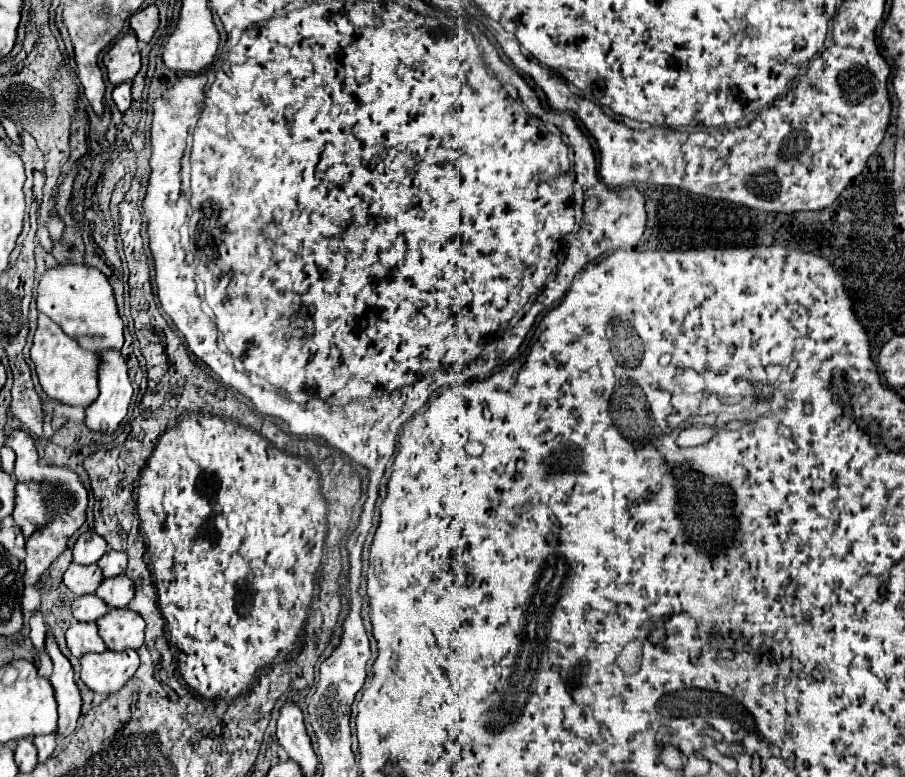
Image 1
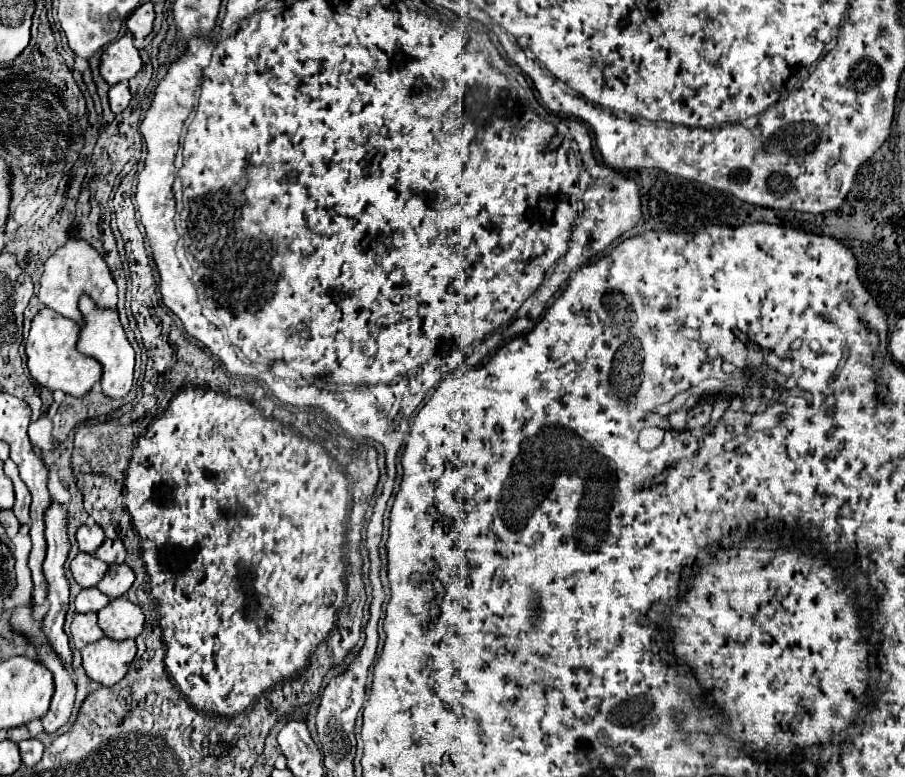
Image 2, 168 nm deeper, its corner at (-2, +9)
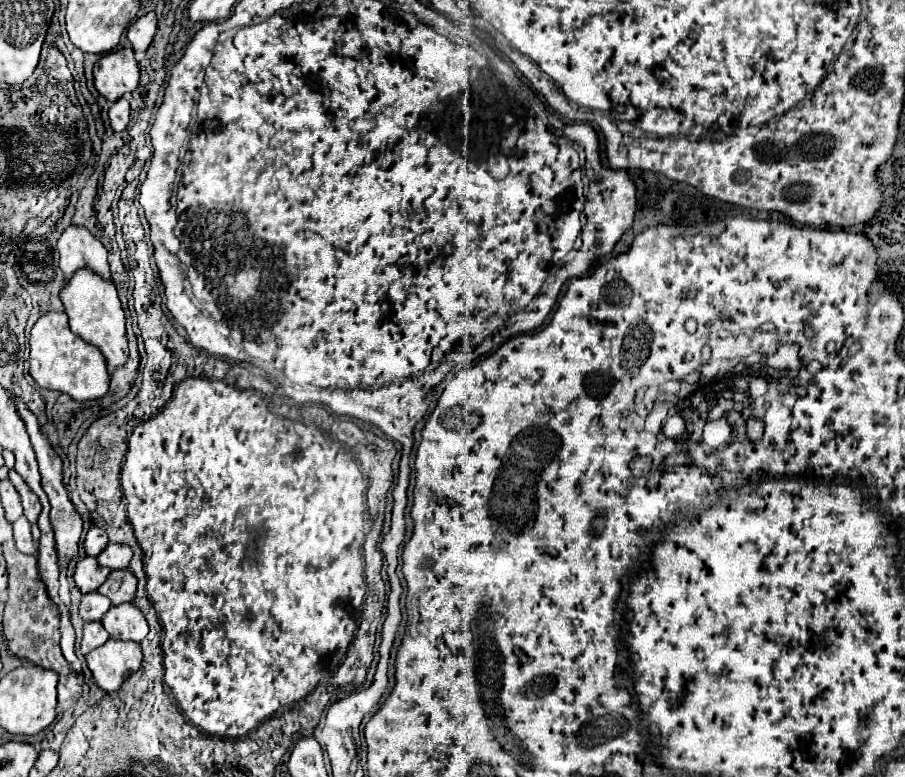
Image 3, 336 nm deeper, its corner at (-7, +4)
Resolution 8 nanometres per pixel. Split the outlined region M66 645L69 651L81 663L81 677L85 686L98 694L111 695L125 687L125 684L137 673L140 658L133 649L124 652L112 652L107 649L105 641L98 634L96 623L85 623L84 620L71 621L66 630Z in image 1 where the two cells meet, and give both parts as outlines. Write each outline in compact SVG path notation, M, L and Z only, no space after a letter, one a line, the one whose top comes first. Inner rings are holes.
M84 620L71 621L71 626L66 631L66 645L75 658L108 650L105 641L98 634L96 623L85 623Z
M133 649L124 652L105 650L80 656L81 677L85 686L98 694L111 695L125 687L137 673L140 658Z

